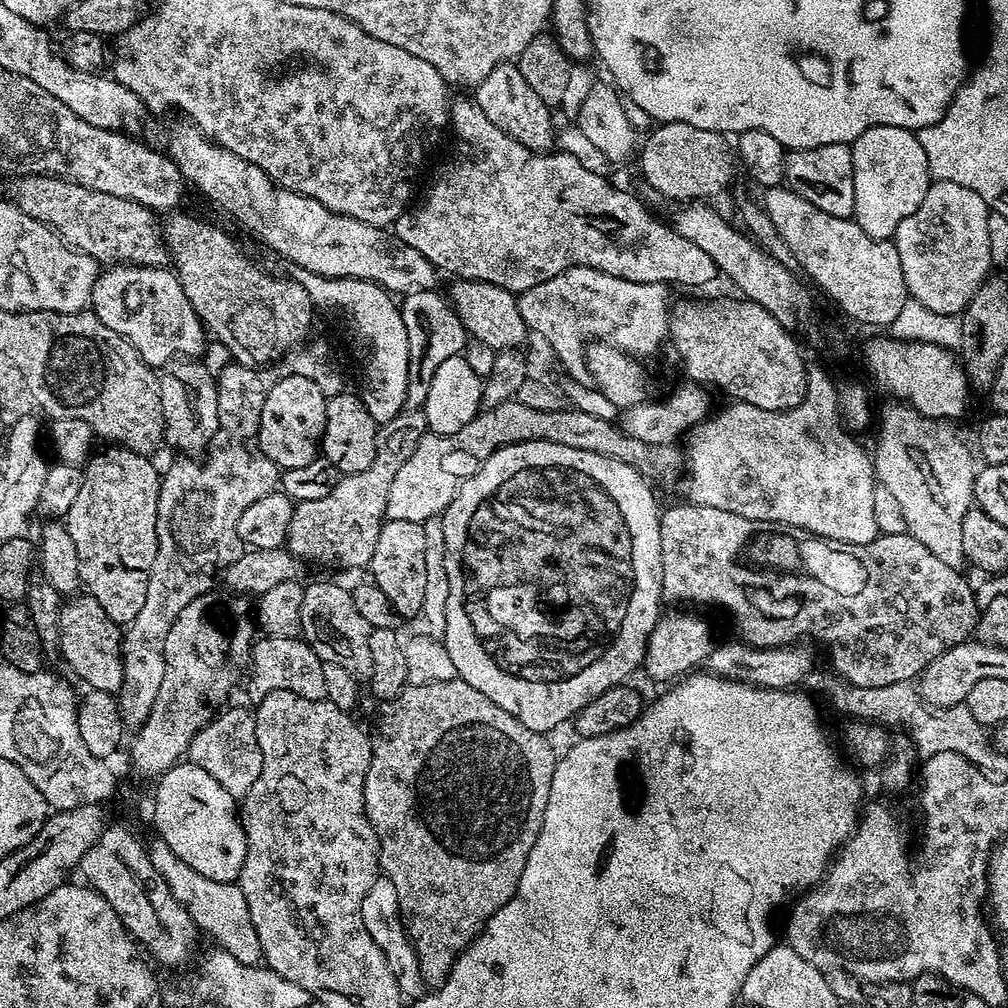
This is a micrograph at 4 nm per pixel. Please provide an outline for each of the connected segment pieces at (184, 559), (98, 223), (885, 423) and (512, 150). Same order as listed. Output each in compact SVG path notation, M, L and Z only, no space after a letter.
M228 362L221 372L216 376L216 393L218 394L218 430L212 436L212 441L208 444L206 451L203 453L204 464L192 460L196 458L184 458L188 460L176 460L168 469L163 469L160 477L160 493L158 494L158 502L156 503L156 541L158 542L158 550L154 558L154 566L150 570L150 582L146 586L146 602L142 602L142 610L138 610L138 614L123 629L122 639L120 642L120 657L122 658L122 686L118 693L118 703L120 705L120 719L123 721L123 727L128 730L137 730L146 722L147 716L154 706L154 698L157 697L158 686L162 683L163 674L163 644L166 642L166 636L170 633L170 628L178 618L182 610L185 610L186 604L192 599L198 598L205 592L213 591L214 584L212 579L217 579L218 574L223 573L224 569L232 565L240 557L242 551L242 543L239 536L238 524L242 514L245 513L248 506L252 506L254 502L277 491L278 481L280 479L281 469L276 467L276 463L270 458L266 458L266 454L260 448L260 439L258 438L258 426L260 425L260 415L262 414L262 402L266 402L266 394L274 383L274 376L268 373L268 370L259 368L248 368L244 364Z
M20 174L17 177L17 180L9 182L7 193L16 207L30 214L30 218L48 225L64 239L64 243L93 256L101 265L130 263L160 266L169 259L164 237L151 208L114 194L102 194L98 190L78 186L69 180L61 180L59 176Z
M911 406L902 407L890 409L881 420L879 417L880 450L874 456L875 479L898 500L905 518L906 532L948 566L963 569L966 561L962 550L962 518L966 518L974 504L972 487L976 481L977 465L972 465L967 446L956 437L955 423L924 416Z
M453 99L451 101L450 132L451 128L457 140L456 153L453 154L452 160L446 161L441 166L440 173L437 174L436 181L429 186L428 193L425 194L420 208L413 207L405 212L394 225L395 239L414 250L418 250L418 254L425 256L437 269L445 268L446 271L453 272L453 277L462 280L481 280L487 284L502 286L507 292L513 294L530 290L530 286L538 286L538 282L546 282L546 278L554 278L566 271L567 268L593 268L638 284L662 284L665 286L685 284L688 288L700 288L718 276L716 263L712 261L710 254L706 254L706 250L702 250L702 246L694 246L694 242L682 238L682 234L678 234L671 223L663 224L658 217L651 216L647 206L638 197L631 196L630 193L623 192L620 188L615 188L607 175L599 176L586 170L578 162L578 158L572 157L569 153L561 150L531 152L529 148L522 146L522 142L518 142L514 138L510 138L510 134L498 130L498 126L494 126L494 122L490 122L490 118L486 118L486 114L482 114L475 99Z

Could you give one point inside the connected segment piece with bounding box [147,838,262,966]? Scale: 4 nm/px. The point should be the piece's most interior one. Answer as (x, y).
(218, 909)

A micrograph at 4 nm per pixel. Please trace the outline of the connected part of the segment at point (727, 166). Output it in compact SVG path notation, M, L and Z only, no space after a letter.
M660 122L639 149L640 172L645 180L662 196L680 202L706 202L711 196L724 192L732 180L734 152L721 133L702 130L686 122Z

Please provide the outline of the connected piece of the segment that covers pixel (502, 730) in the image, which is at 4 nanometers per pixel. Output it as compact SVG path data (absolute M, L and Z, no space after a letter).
M459 678L447 680L446 682L426 682L425 684L408 684L395 696L394 699L387 701L383 705L384 708L380 712L380 717L376 720L376 733L371 733L372 757L370 758L370 766L366 770L366 782L364 783L364 813L368 816L370 826L375 830L377 838L380 839L380 871L390 881L394 882L394 890L398 890L398 902L400 903L400 915L403 919L404 926L408 930L408 937L412 939L412 945L416 951L416 957L420 960L420 969L424 971L425 981L429 985L436 986L448 977L452 972L452 963L468 949L468 945L481 935L485 924L493 919L492 916L499 908L504 908L511 902L512 896L517 895L520 879L522 878L522 870L526 866L526 862L530 858L530 850L534 846L534 842L540 833L540 827L544 825L544 815L546 814L546 802L550 798L550 782L552 775L556 769L558 759L557 753L552 753L552 748L548 745L549 737L543 732L535 732L526 726L522 726L522 722L518 722L518 718L514 718L510 714L506 714L506 710L502 710L502 706L498 706L494 702L490 702L490 698L486 698L486 694L482 694L478 690L474 690L474 686L470 686L466 681Z

